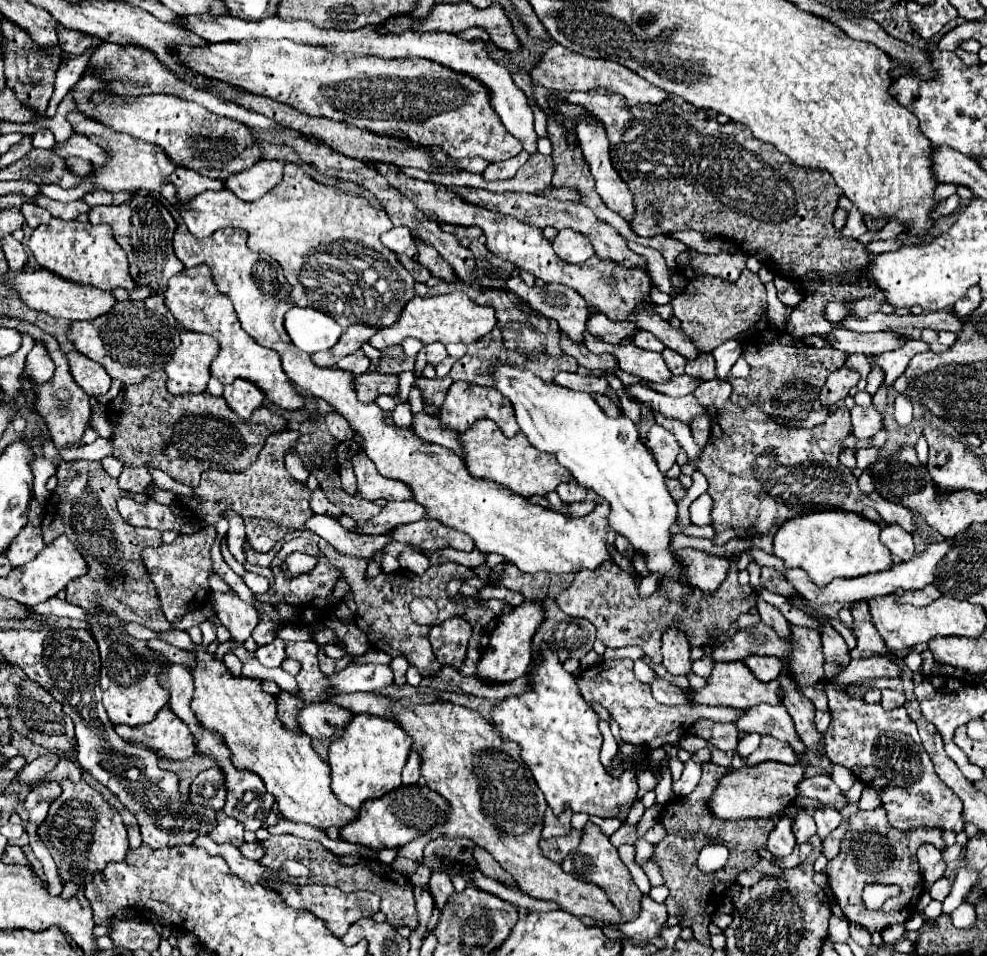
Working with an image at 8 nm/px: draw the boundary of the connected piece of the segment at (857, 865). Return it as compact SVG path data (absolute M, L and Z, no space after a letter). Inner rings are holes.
M877 807L873 811L857 811L849 817L849 831L841 839L841 851L835 859L827 863L827 879L829 887L843 909L845 917L851 923L857 923L865 927L869 933L873 931L883 931L889 925L895 923L905 923L913 913L917 899L923 893L923 879L921 871L917 865L915 851L921 843L931 843L939 851L943 851L947 845L943 841L943 831L939 829L929 829L929 827L917 827L913 831L897 831L887 823L887 815L883 807ZM867 883L897 883L901 885L901 895L887 899L881 909L877 911L867 911L861 891Z

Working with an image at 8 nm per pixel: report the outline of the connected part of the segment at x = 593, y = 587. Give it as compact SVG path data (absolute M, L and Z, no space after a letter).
M605 561L593 571L577 571L571 587L561 591L555 601L563 613L589 619L597 629L597 639L607 647L615 647L615 643L635 643L653 663L661 664L661 637L667 627L685 627L685 631L689 629L691 641L697 643L695 647L715 645L731 629L731 623L753 607L757 593L749 585L741 587L737 573L737 569L729 569L725 581L715 593L695 589L695 597L691 597L687 603L667 603L669 599L665 599L661 591L653 593L651 597L641 597L635 575L623 571L613 561Z

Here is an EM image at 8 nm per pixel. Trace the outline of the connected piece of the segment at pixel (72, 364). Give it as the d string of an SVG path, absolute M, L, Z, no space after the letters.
M69 351L67 359L69 359L69 373L87 395L97 397L109 391L111 377L107 375L107 371L103 371L103 367L99 367L99 363L91 363L91 359L83 359L83 355L79 355L77 351Z

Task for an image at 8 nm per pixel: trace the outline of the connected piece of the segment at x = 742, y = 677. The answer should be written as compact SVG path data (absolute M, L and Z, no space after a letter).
M743 661L715 663L711 669L711 675L705 681L707 683L701 689L691 689L691 687L687 689L691 701L697 705L733 705L733 707L743 707L743 709L751 709L761 703L781 705L781 699L777 697L779 679L763 683L763 681L755 679L755 675L751 675L751 671L747 671L747 665Z

